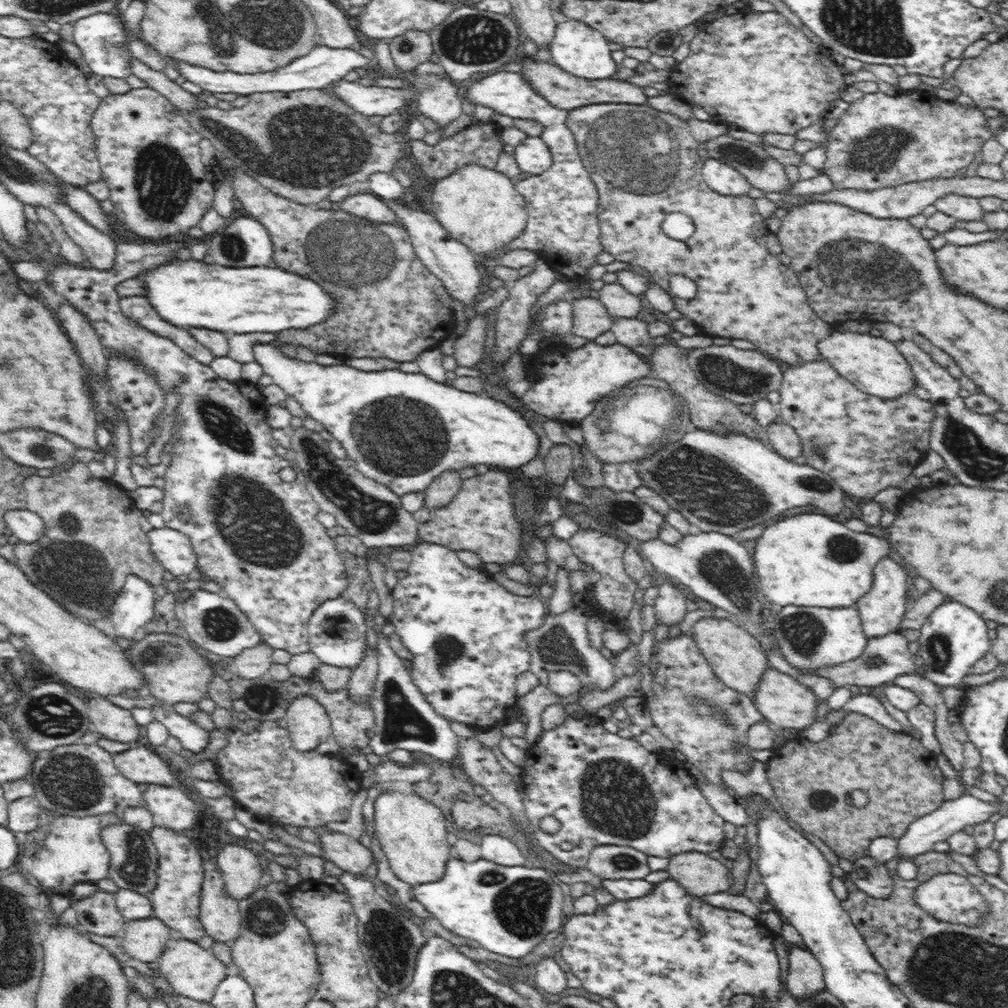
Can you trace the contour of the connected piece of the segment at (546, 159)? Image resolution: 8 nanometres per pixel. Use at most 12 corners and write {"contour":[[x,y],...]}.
{"contour":[[528,137],[512,154],[522,173],[540,175],[552,165],[551,152]]}

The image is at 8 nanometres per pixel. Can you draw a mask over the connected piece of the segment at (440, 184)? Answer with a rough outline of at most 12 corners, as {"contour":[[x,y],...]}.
{"contour":[[474,163],[438,179],[429,212],[478,258],[527,225],[516,182]]}

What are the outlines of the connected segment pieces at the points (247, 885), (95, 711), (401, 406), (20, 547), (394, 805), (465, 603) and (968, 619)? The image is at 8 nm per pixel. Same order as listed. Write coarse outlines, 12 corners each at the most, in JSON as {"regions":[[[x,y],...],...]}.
{"regions":[[[224,846],[215,858],[240,901],[263,876],[257,852]],[[104,696],[85,699],[93,729],[110,741],[134,743],[130,709]],[[252,344],[346,462],[398,496],[518,468],[538,436],[491,397]],[[76,461],[24,479],[12,562],[69,614],[164,578],[142,513]],[[382,792],[375,832],[394,875],[440,879],[451,846],[439,807]],[[418,542],[392,590],[411,679],[444,719],[518,705],[548,615]],[[962,602],[928,616],[918,659],[940,687],[958,686],[991,651],[986,621]]]}

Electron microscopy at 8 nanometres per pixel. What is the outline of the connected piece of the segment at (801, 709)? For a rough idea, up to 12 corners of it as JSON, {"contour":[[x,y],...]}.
{"contour":[[770,667],[752,703],[780,730],[817,721],[820,699]]}

